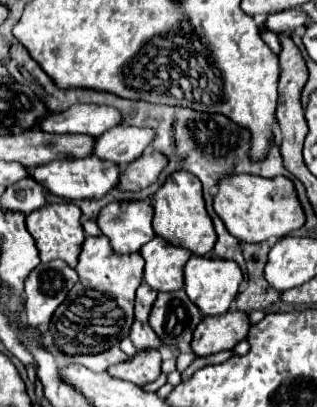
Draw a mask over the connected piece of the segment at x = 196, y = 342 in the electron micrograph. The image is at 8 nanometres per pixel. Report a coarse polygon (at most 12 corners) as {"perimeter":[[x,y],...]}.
{"perimeter":[[246,311],[204,317],[192,351],[202,357],[232,349],[250,331]]}

